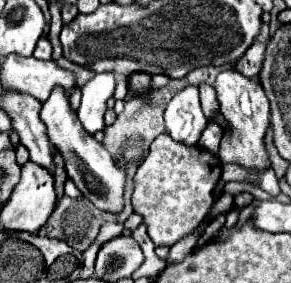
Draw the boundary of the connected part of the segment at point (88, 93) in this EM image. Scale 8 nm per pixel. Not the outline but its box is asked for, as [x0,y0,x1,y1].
[77,72,117,136]

